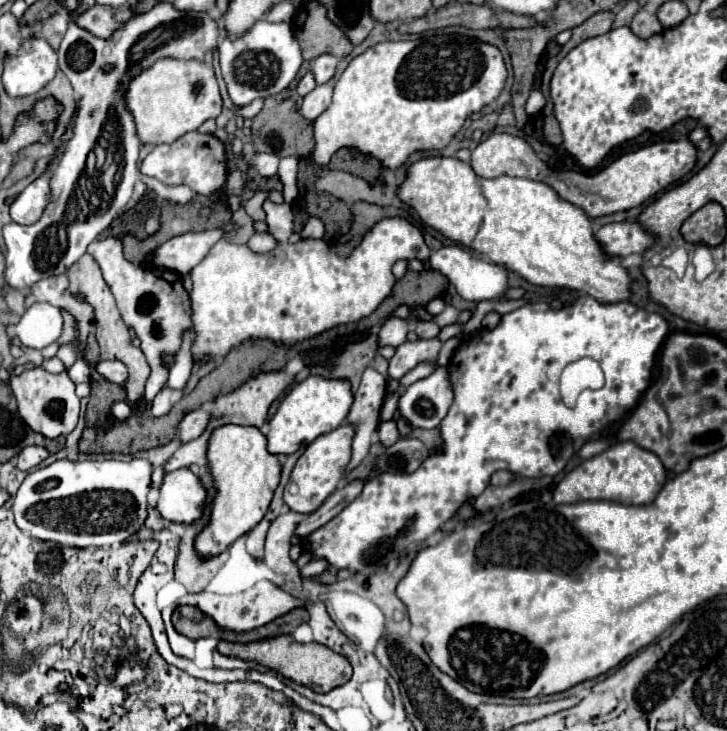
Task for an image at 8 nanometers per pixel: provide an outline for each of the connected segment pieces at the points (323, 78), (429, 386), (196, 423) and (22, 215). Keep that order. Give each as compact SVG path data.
M330 54L318 56L312 62L312 74L316 78L316 84L328 82L334 76L334 72L336 72L336 64L338 64L338 58L336 56L330 56Z
M438 366L434 374L406 388L400 396L400 414L418 428L436 428L454 400L450 374Z
M206 404L206 408L198 408L198 410L188 412L180 420L178 430L176 430L176 436L178 436L180 442L190 442L190 440L198 438L204 432L204 428L210 420L210 410L208 408L210 408L210 404Z
M50 164L50 170L40 176L38 180L34 180L10 206L10 216L14 222L18 224L34 224L34 220L38 220L38 216L42 216L44 206L48 204L48 194L50 194L50 186L48 180L52 176L54 164Z

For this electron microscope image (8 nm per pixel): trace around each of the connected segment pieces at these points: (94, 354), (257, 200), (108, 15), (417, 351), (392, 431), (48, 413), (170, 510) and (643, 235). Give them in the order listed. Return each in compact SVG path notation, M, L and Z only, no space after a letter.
M94 332L88 334L88 344L86 344L86 350L84 350L84 358L86 362L90 362L90 366L94 366L100 358L98 358L98 344L96 344L96 338L94 338Z
M258 192L252 200L248 200L244 206L246 206L246 212L254 218L254 220L264 220L266 218L266 212L264 212L264 208L262 208L262 204L266 202L266 198L268 198L268 194L266 192Z
M94 6L84 14L76 16L76 24L100 38L108 38L110 32L114 32L114 28L120 26L120 22L116 20L116 10L102 6Z
M438 338L432 340L416 340L416 342L404 342L402 346L396 348L396 354L390 360L390 370L388 376L392 380L400 380L406 372L410 372L416 364L426 362L426 360L436 360L440 352L442 342Z
M388 420L388 422L380 422L380 442L384 446L390 446L398 440L398 426L394 420Z
M42 366L22 372L20 376L10 378L12 392L18 400L20 418L34 430L44 434L46 438L58 438L60 434L68 434L74 430L80 414L80 398L74 392L74 382L66 372L50 374Z
M178 468L164 476L156 508L168 522L194 522L202 516L204 500L206 500L206 490L202 488L200 480L188 468Z
M614 222L596 232L596 240L608 258L642 254L652 244L652 236L638 222Z

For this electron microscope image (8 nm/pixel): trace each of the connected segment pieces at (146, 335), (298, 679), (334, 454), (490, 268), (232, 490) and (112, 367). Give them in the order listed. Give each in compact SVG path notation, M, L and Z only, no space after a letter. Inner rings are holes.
M108 236L104 240L94 240L88 246L88 252L94 256L94 260L100 264L104 280L108 282L118 310L124 318L124 322L134 328L138 340L140 340L140 350L144 352L148 364L150 364L150 378L146 384L146 394L144 398L148 402L154 400L154 396L166 386L168 382L169 370L166 368L166 358L174 356L180 350L180 342L186 330L192 328L192 308L190 308L190 294L182 284L182 278L172 272L172 270L162 270L156 267L136 266L124 258L122 252L122 242L120 238ZM154 326L162 330L162 336L154 336Z
M276 636L276 638L268 638L268 640L250 642L250 644L232 644L232 642L220 640L218 652L224 656L234 656L234 658L258 662L296 684L312 688L314 692L330 692L342 684L346 684L352 676L352 666L344 656L336 654L334 650L330 650L324 644L316 644L316 642L298 644L298 642L294 642L292 636Z
M342 424L336 430L318 436L306 448L306 452L298 458L298 462L296 462L296 466L292 470L292 476L290 476L290 480L288 480L288 484L284 488L284 502L288 504L288 508L292 512L312 514L336 490L338 480L342 476L342 470L350 462L350 440L352 440L352 436L354 436L354 426Z
M444 246L430 254L430 266L438 272L442 272L456 288L456 292L468 300L468 302L482 302L482 300L496 300L508 290L508 270L498 264L482 262L474 258L468 250L460 246Z
M226 424L212 430L208 440L208 470L214 478L216 498L210 520L194 538L194 550L202 560L214 558L228 550L240 536L248 534L266 514L274 490L280 482L280 460L266 450L266 436L256 426Z
M112 360L112 362L98 362L98 364L94 366L94 370L96 370L100 376L104 376L106 380L114 382L114 384L124 384L126 378L128 378L126 366L124 366L122 362L118 362L118 360Z

